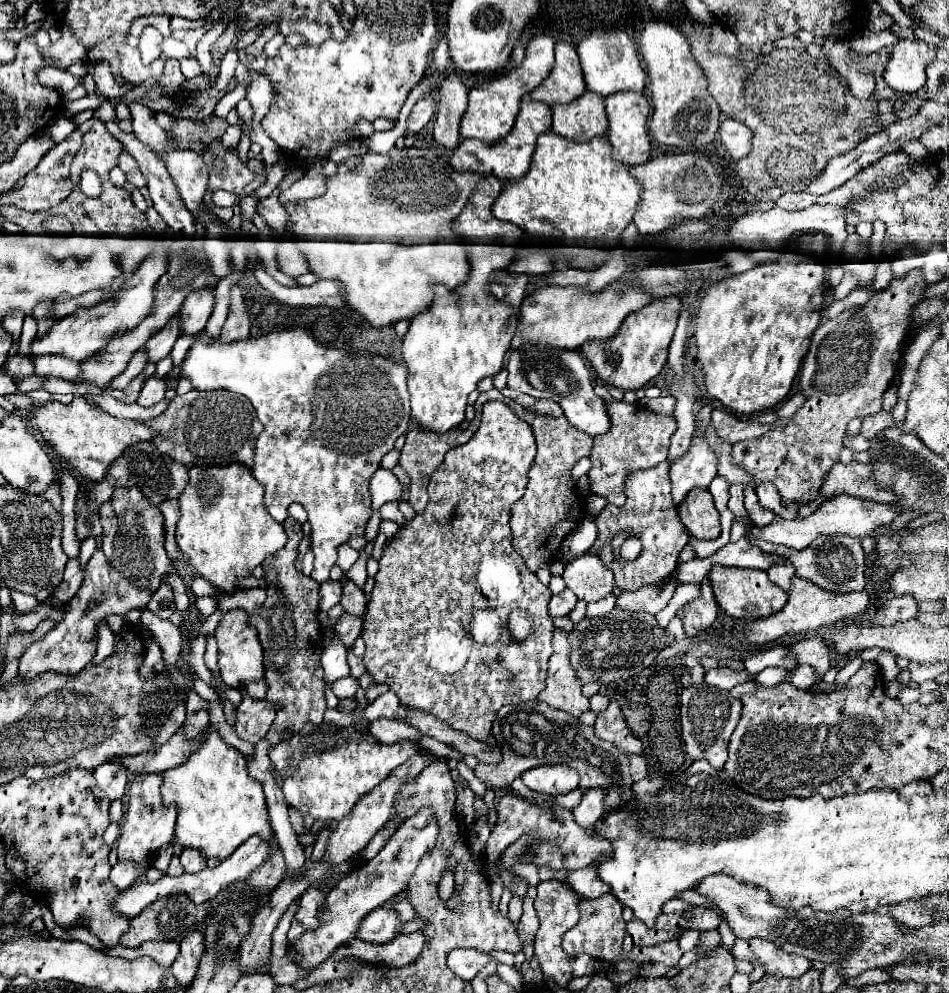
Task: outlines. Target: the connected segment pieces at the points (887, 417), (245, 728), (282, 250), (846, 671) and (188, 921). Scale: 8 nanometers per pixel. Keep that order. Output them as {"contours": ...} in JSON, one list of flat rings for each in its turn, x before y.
{"contours":[[[879,411,875,415,869,415,863,419,863,425,861,425,861,435,867,437,867,439,873,439,879,431,891,427,895,423,891,411]],[[243,695,241,703,235,707,235,729,237,735,249,743,257,743,265,737,275,719,275,705,263,703]],[[281,241,277,245,277,263,279,271,291,277,299,277,309,273,307,271,307,259,299,255,299,247,295,247,295,241]],[[855,657,850,660,841,670,839,670,835,684,846,684,847,681,859,670,862,664,863,660,860,657]],[[171,895,167,899,157,899,155,903,145,907,145,911,141,911,137,917,131,919,131,929,121,937,119,943,125,947,139,947,143,941,149,941,149,939,179,941,195,923,201,923,205,919,209,907,211,907,209,901,195,905,191,903,191,899,187,899,187,895]]]}

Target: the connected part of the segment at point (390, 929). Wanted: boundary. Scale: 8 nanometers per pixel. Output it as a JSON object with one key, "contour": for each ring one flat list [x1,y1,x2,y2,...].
{"contour":[[379,907,367,915,361,923,361,931,357,937,371,943,389,943,403,931,403,921,399,919,399,913,389,907]]}

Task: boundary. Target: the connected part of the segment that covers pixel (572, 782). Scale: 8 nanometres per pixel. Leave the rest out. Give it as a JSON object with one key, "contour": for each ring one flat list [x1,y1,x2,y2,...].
{"contour":[[567,763,541,765,531,771,525,771,521,775,521,779,529,789,533,789,537,793,559,795,559,793,569,793,569,791,577,789,579,773,571,767,567,767]]}

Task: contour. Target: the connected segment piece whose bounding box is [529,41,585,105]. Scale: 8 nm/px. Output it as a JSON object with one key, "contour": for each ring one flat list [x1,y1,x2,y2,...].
{"contour":[[555,43,555,65,549,75,529,95,547,105,571,103,585,91,585,81,579,65,579,55,569,43]]}

